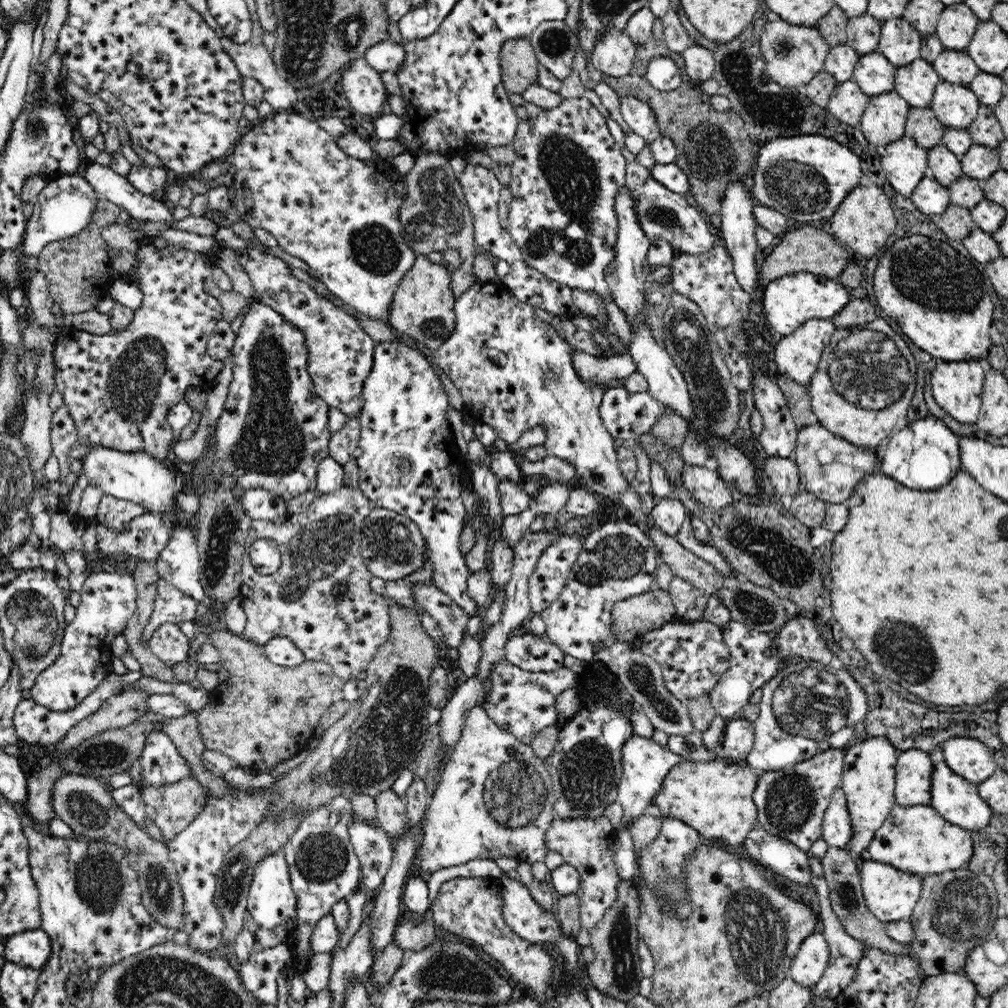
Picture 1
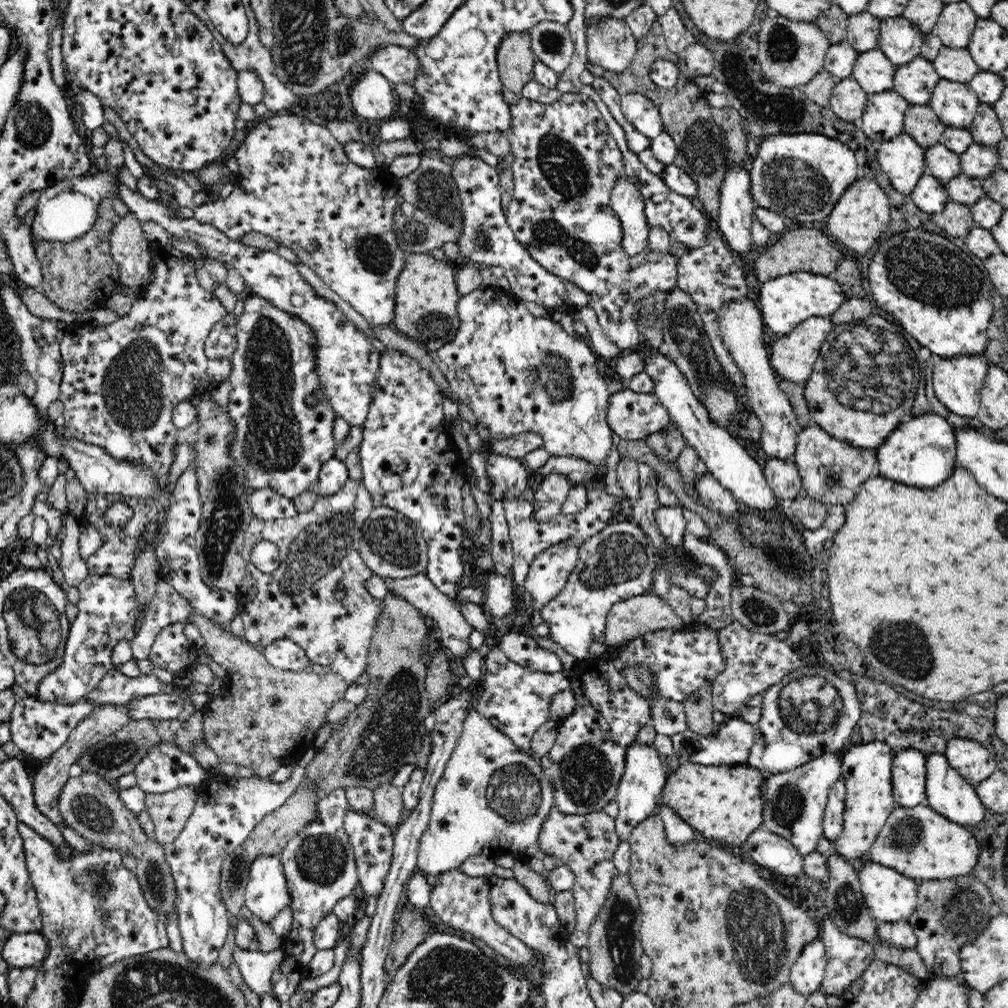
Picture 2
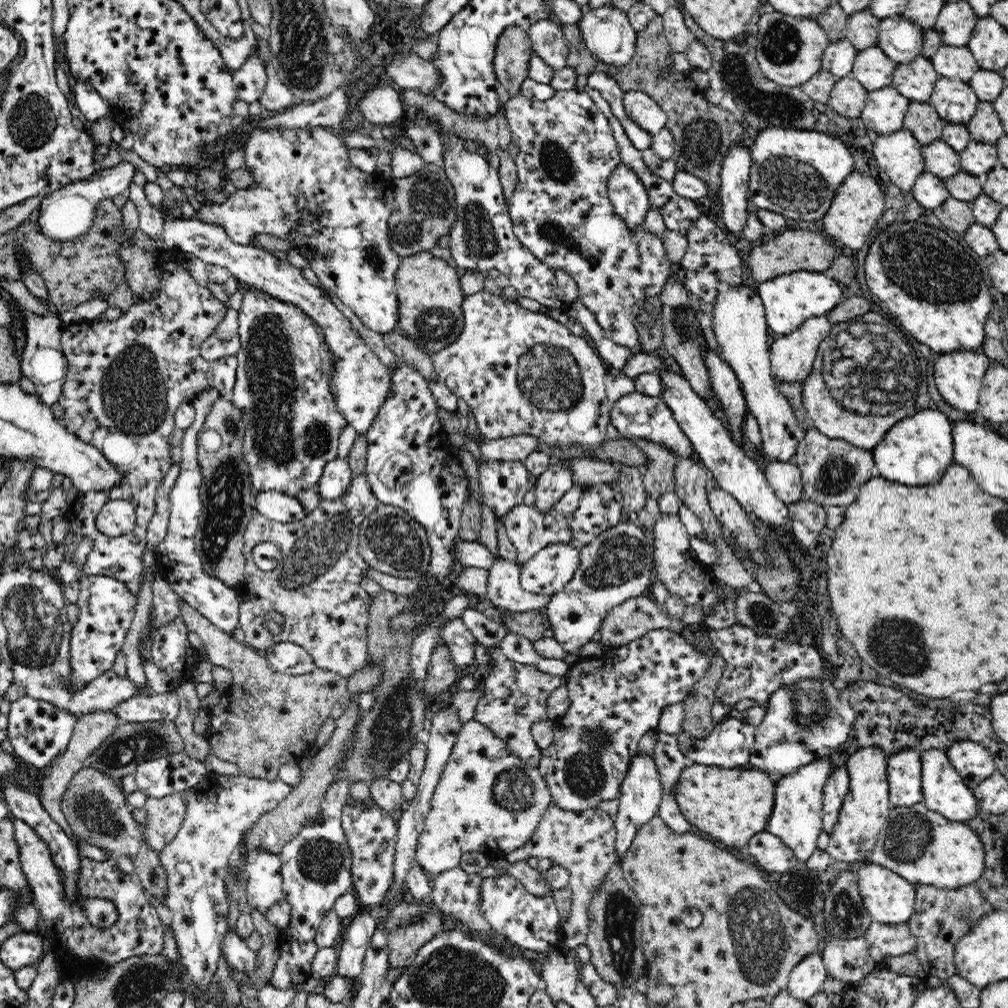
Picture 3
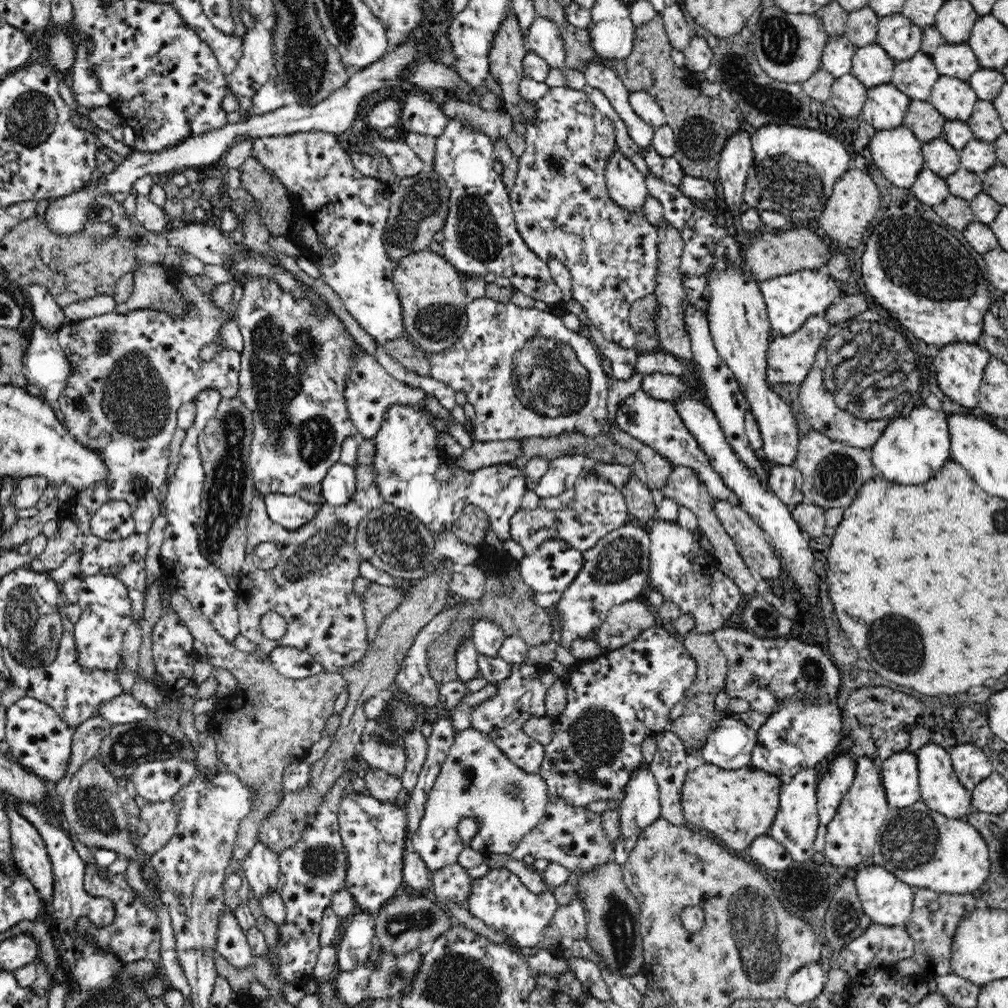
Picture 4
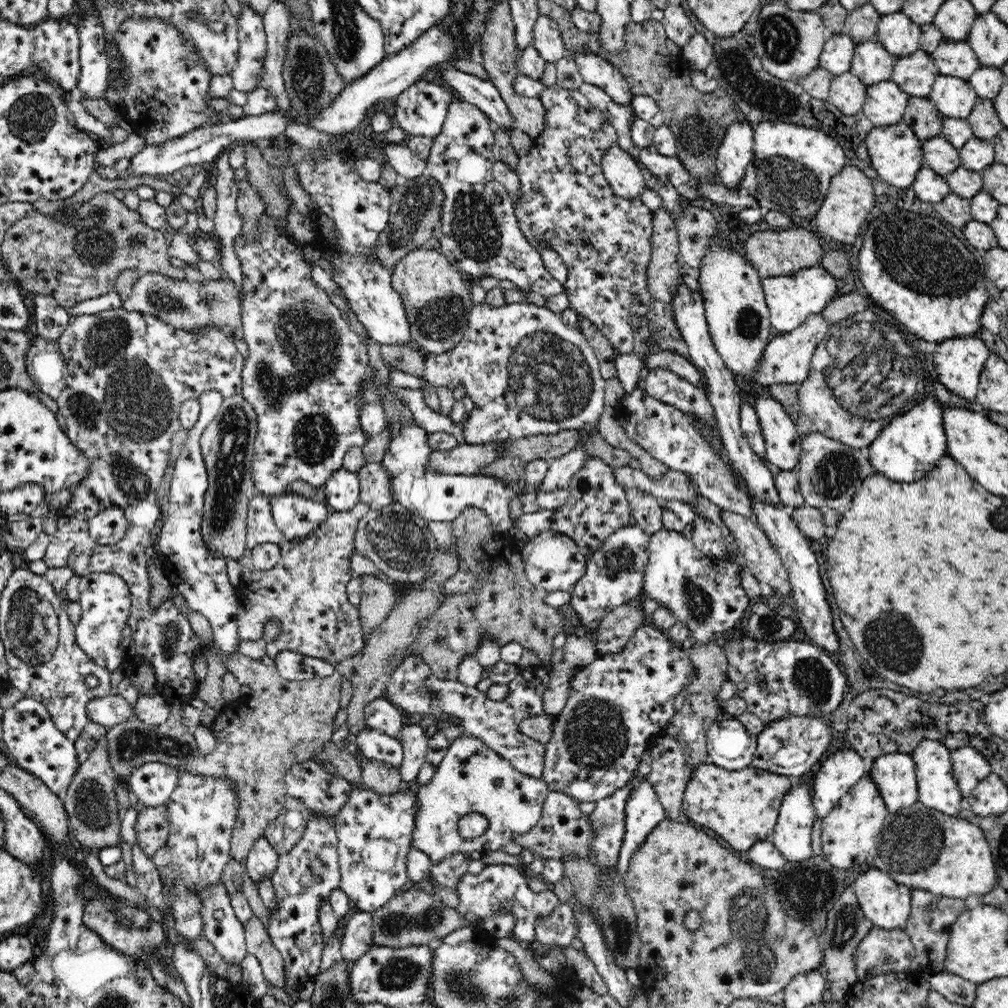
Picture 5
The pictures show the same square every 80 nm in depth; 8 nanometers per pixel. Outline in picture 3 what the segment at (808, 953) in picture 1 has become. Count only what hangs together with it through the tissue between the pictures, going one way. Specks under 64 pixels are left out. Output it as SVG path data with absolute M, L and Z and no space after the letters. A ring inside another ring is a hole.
M814 950L792 969L787 990L798 1000L808 1000L823 991L826 969L822 952Z

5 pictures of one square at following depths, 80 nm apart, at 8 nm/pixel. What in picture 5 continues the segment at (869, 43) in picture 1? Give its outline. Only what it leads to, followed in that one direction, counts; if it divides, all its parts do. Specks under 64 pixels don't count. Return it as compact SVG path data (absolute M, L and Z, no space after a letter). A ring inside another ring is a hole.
M869 2L863 4L860 8L847 13L846 33L856 45L875 40L880 19L881 14Z

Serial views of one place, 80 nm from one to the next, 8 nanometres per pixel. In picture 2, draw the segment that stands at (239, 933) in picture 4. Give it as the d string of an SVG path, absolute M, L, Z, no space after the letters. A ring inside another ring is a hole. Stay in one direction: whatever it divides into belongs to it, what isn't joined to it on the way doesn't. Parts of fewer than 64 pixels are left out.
M281 947L270 950L267 954L258 951L234 948L233 960L236 960L246 987L260 997L273 994L272 975L285 959Z

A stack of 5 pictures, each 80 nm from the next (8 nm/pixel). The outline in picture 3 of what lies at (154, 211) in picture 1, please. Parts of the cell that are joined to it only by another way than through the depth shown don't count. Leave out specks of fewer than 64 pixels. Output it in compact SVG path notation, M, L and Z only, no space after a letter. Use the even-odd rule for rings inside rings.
M162 206L160 213L163 214L164 241L169 248L192 253L208 265L227 268L244 287L256 289L280 302L300 308L322 329L326 349L330 353L330 359L333 360L333 366L328 372L328 381L330 381L334 404L347 424L355 428L359 436L364 436L366 430L370 428L370 422L374 420L374 414L378 412L378 406L382 406L382 402L390 394L388 391L390 373L389 368L382 364L362 337L352 329L350 320L336 309L320 289L306 281L300 268L288 261L279 259L272 252L253 245L234 242L220 226L204 223L196 218L171 220L166 216Z

